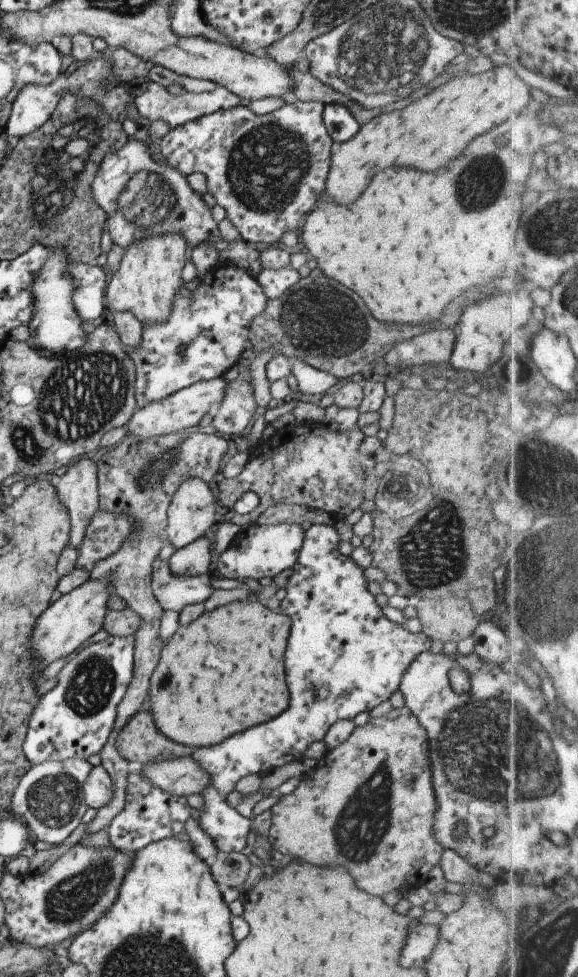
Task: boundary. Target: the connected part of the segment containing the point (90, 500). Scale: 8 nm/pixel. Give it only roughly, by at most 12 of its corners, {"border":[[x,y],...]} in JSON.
{"border":[[80,458],[53,482],[76,550],[98,509],[96,464]]}

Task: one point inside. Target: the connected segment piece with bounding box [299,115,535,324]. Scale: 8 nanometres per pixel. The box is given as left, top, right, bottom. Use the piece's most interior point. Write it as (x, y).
(411, 241)

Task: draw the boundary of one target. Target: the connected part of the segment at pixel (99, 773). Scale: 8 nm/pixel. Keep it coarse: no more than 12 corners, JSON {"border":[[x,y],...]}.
{"border":[[101,765],[89,771],[79,790],[95,811],[113,794],[110,776]]}

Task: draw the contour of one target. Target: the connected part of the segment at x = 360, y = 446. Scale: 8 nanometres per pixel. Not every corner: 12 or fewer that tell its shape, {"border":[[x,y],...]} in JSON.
{"border":[[357,425],[278,426],[221,478],[230,521],[246,529],[266,508],[297,504],[335,520],[358,508],[383,442]]}

